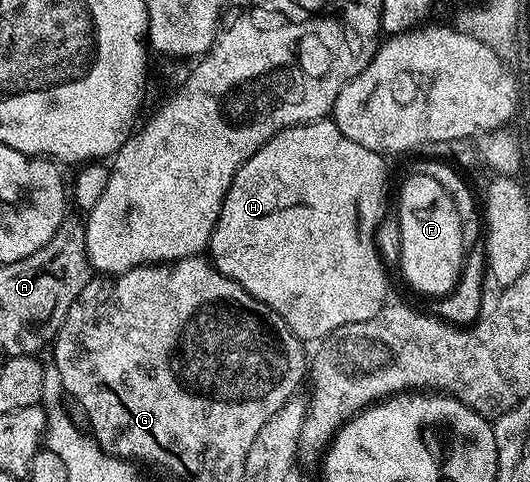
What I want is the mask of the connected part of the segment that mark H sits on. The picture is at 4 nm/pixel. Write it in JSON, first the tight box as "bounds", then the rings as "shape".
{"bounds":[208,120,387,340],"shape":[[[333,120],[305,122],[292,128],[284,128],[276,132],[256,153],[244,163],[231,180],[228,192],[222,201],[220,216],[216,220],[214,230],[210,233],[208,258],[215,270],[219,270],[225,278],[231,278],[240,288],[247,290],[256,300],[263,302],[269,310],[282,317],[282,323],[297,338],[321,340],[336,328],[344,324],[356,324],[360,320],[368,320],[376,316],[382,307],[387,305],[386,270],[382,267],[382,258],[374,247],[374,229],[382,218],[382,201],[386,198],[386,162],[381,154],[364,148],[364,144],[356,144],[356,140],[348,140],[344,132]]]}

